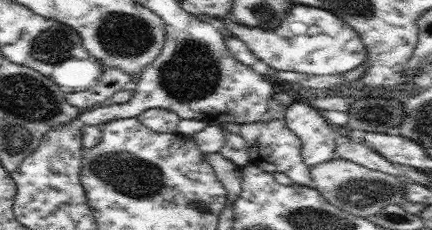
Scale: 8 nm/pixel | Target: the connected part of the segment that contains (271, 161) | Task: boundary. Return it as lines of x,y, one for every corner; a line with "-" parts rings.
270,119
269,122
256,121
248,124
227,124
225,132
241,136
249,149
249,164
256,165
266,172
284,172
292,182
302,186
314,187
310,167
301,155
301,140
290,130
284,119

